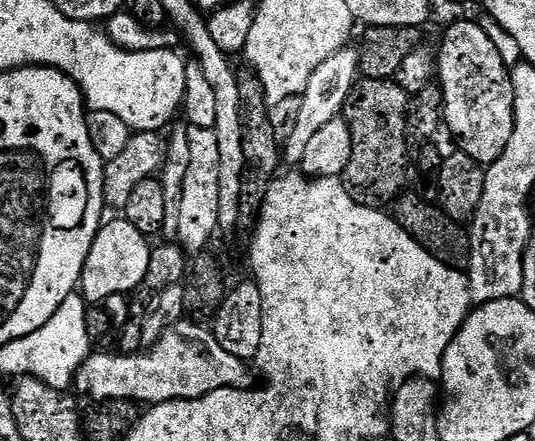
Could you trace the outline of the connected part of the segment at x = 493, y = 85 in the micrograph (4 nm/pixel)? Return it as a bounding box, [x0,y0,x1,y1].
[434,21,512,168]

